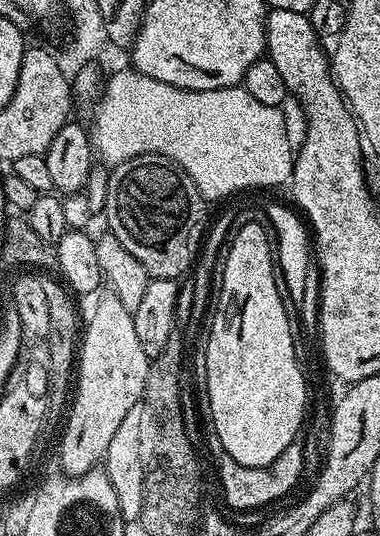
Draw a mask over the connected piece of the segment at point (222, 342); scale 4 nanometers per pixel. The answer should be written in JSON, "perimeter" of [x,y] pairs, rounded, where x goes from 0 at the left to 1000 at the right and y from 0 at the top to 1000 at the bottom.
{"perimeter":[[[655,416],[626,429],[616,451],[600,451],[608,472],[603,502],[589,509],[587,534],[574,537],[576,573],[587,578],[587,610],[566,610],[545,632],[545,664],[534,670],[534,685],[545,690],[545,752],[555,757],[555,789],[566,795],[566,812],[589,834],[595,847],[639,869],[708,871],[724,854],[739,851],[779,810],[792,804],[803,785],[789,782],[787,767],[797,765],[797,735],[813,728],[813,716],[797,709],[800,687],[789,685],[774,666],[771,629],[761,621],[761,591],[750,584],[750,569],[739,562],[737,526],[729,519],[729,500],[718,474],[718,446],[705,425],[692,416]]]}

